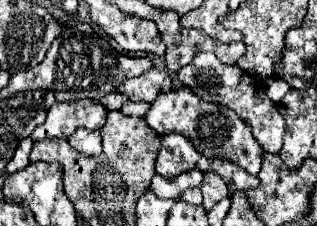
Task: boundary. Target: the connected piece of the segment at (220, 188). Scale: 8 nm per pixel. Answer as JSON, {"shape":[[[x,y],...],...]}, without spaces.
{"shape":[[[205,172],[203,190],[205,190],[205,200],[203,200],[203,208],[205,210],[211,210],[221,198],[229,196],[229,190],[227,190],[225,182],[217,174],[213,174],[213,172]]]}

